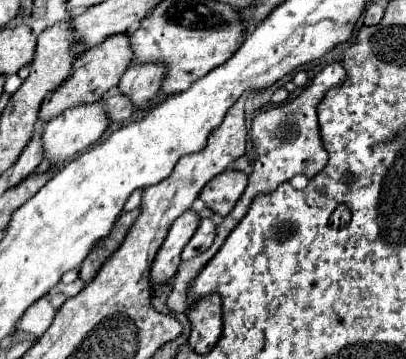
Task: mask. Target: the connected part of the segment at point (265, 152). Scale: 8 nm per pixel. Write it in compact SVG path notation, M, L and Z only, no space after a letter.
M331 63L327 65L325 69L321 69L311 81L309 85L305 87L305 91L295 97L293 101L289 103L281 103L281 105L275 105L271 109L265 109L265 111L259 111L255 117L253 117L253 123L251 123L251 145L255 149L255 159L251 163L253 171L249 175L249 185L245 189L245 193L241 195L241 199L237 201L237 205L233 207L233 211L223 219L223 223L217 225L217 235L213 239L213 245L211 249L207 249L205 253L201 253L199 257L195 259L189 259L189 261L183 261L175 273L175 283L173 283L173 291L169 293L169 299L167 299L167 307L173 311L173 313L185 313L189 303L187 303L187 285L195 279L195 275L201 271L201 267L219 251L219 247L223 245L225 237L233 231L233 227L245 217L251 201L255 195L259 193L271 193L273 189L277 189L281 183L289 181L293 175L297 173L305 173L309 179L315 177L319 171L323 171L323 167L327 165L327 151L321 143L321 137L319 137L319 127L317 127L317 105L319 101L323 99L323 95L327 93L327 89L331 87L337 87L341 81L345 79L345 71L339 63Z

